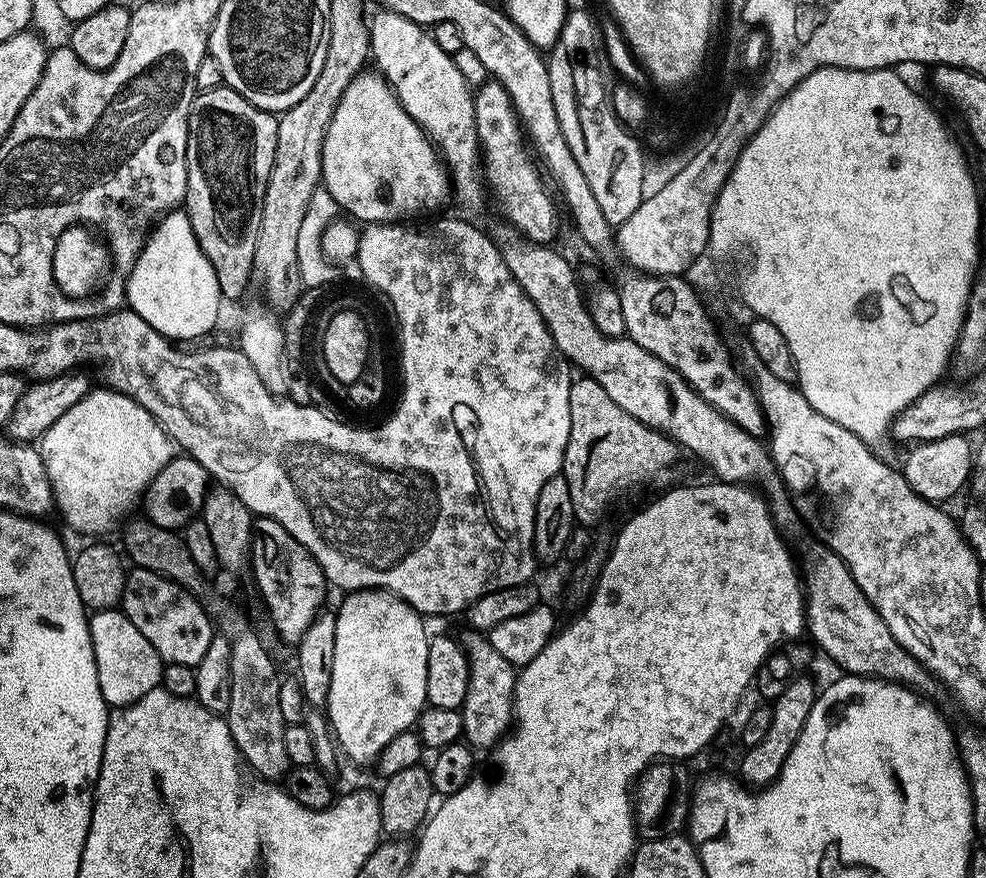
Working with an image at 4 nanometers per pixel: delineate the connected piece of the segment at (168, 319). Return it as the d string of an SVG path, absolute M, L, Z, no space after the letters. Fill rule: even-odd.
M173 210L160 217L130 270L124 295L131 311L173 342L196 340L215 326L222 305L218 274L198 246L187 211Z

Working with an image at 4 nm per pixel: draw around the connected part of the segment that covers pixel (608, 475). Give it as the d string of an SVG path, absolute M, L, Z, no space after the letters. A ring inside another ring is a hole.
M573 379L570 386L570 438L566 442L562 474L566 478L566 486L570 486L570 502L574 502L577 525L595 525L595 520L607 510L612 496L635 484L644 484L647 480L654 479L659 472L666 471L675 462L676 452L678 453L678 445L675 440L626 414L626 410L622 410L622 406L618 406L618 402L614 402L610 394L606 394L606 390L598 386L596 380Z

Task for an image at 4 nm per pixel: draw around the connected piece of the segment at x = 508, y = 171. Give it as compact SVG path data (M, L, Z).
M488 78L483 85L475 89L474 126L478 130L482 172L486 177L487 187L496 195L497 202L504 207L505 214L509 216L505 217L513 228L524 233L533 244L551 245L556 236L556 227L560 224L556 204L540 177L541 169L526 143L520 119L510 102L510 94L506 94L504 87L494 79Z

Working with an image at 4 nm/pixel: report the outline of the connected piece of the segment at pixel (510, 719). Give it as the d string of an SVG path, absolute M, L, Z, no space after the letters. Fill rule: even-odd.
M468 630L462 636L464 653L468 655L470 666L470 686L464 699L464 735L473 749L495 749L496 745L508 735L514 724L514 709L516 706L517 669L494 646L490 646L487 635L475 630Z

